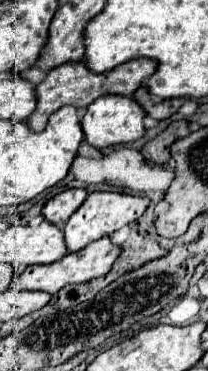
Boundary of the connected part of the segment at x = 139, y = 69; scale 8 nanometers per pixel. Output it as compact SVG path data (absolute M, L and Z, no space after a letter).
M133 59L129 63L123 63L107 73L91 73L85 63L65 63L65 65L59 65L55 69L51 69L45 79L41 83L37 83L35 87L35 101L37 101L37 107L33 111L31 117L27 117L27 125L29 129L33 131L41 131L49 119L51 113L55 113L59 107L63 105L73 105L77 109L85 109L87 105L91 105L97 97L103 97L103 95L123 95L123 97L133 97L135 89L143 85L145 77L151 77L153 71L155 71L157 63L153 59Z

